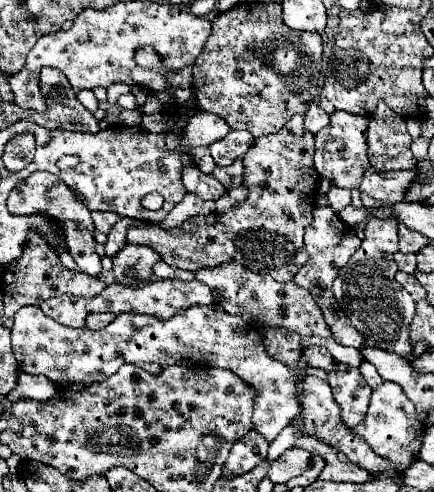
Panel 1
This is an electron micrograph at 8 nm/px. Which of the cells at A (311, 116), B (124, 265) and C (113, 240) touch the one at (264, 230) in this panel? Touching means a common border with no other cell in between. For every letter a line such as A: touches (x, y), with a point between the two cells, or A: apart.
A: touches (305, 126)
B: touches (146, 246)
C: touches (127, 230)

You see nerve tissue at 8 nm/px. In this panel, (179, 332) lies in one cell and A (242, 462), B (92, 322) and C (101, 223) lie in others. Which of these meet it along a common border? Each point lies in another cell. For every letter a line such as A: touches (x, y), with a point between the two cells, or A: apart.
A: touches (261, 435)
B: touches (100, 329)
C: apart

